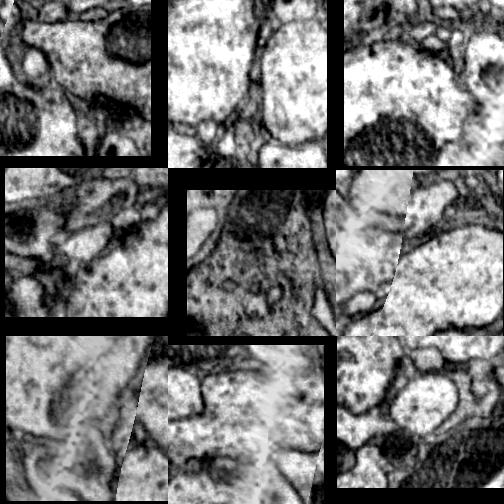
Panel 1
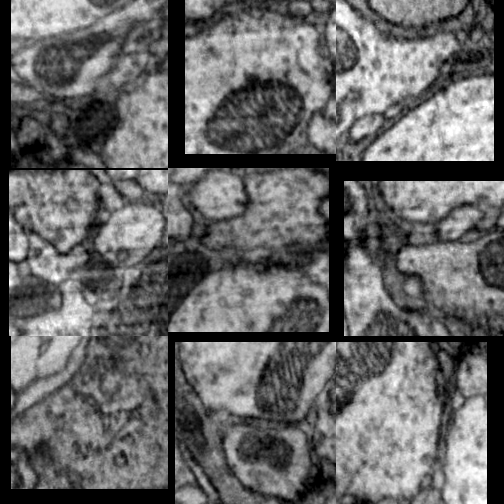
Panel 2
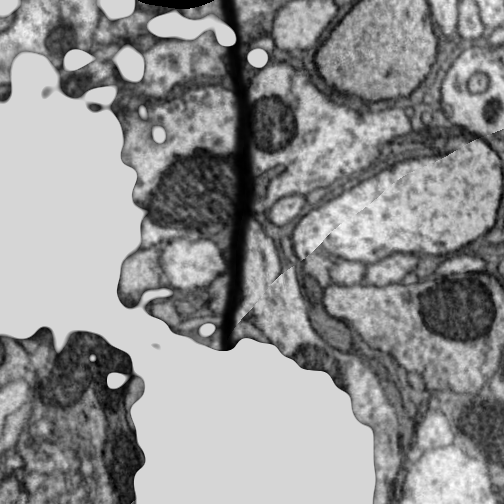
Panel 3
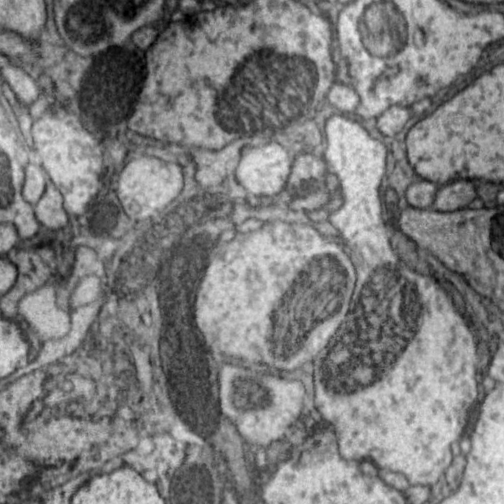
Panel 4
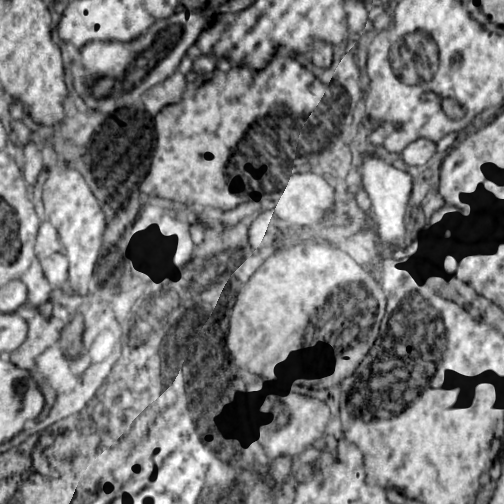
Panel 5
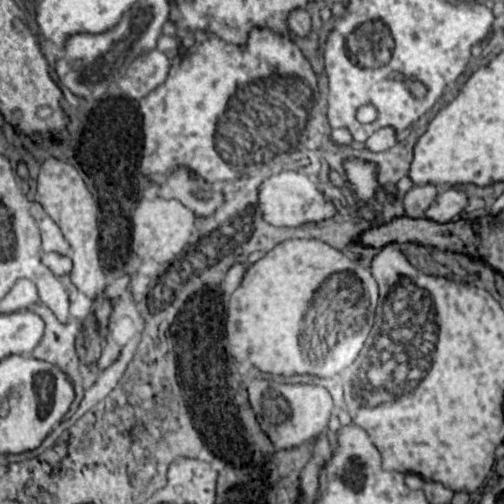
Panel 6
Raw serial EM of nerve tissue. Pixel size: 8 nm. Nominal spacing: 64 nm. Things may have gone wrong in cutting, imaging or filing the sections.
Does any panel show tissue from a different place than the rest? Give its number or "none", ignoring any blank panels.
none

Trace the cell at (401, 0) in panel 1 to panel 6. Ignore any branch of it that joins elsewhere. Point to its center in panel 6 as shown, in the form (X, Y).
(299, 20)

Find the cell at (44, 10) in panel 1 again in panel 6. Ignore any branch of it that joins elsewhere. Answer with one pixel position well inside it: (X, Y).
(417, 202)

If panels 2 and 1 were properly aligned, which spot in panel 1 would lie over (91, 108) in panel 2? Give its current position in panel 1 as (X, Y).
(58, 277)

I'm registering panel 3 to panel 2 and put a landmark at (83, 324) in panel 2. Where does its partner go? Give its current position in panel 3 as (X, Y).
(23, 371)

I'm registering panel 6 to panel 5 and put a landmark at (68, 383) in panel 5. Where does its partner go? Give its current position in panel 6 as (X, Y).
(88, 373)

